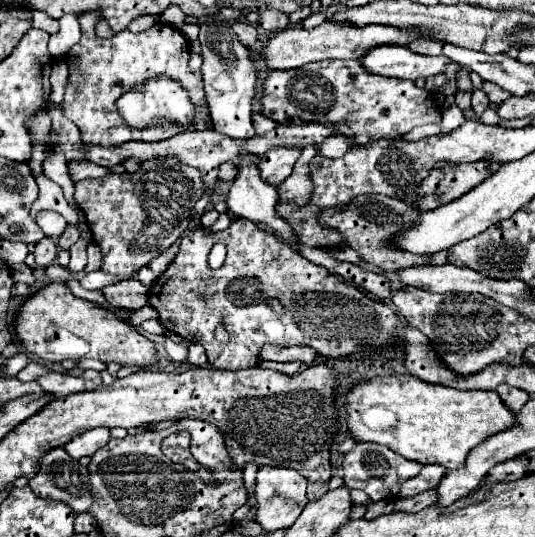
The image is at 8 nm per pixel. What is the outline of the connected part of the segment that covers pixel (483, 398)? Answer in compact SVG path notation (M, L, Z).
M409 373L383 375L359 381L357 385L349 387L345 409L347 409L347 429L355 441L379 443L403 455L405 459L419 461L423 465L435 463L443 465L445 469L465 467L465 457L473 447L477 447L487 437L509 429L515 423L515 415L503 405L503 401L495 391L459 391L445 385L431 385Z

